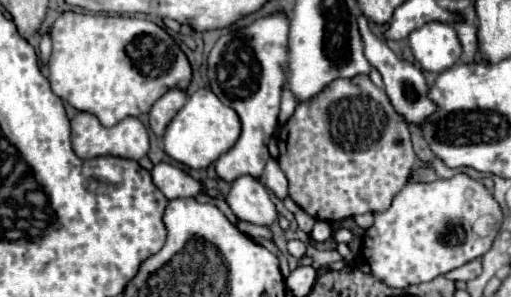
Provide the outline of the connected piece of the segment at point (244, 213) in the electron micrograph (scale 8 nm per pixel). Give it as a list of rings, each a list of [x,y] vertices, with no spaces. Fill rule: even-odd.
[[[242,175],[230,183],[226,203],[240,221],[268,227],[278,219],[278,211],[270,201],[266,187],[252,175]]]

